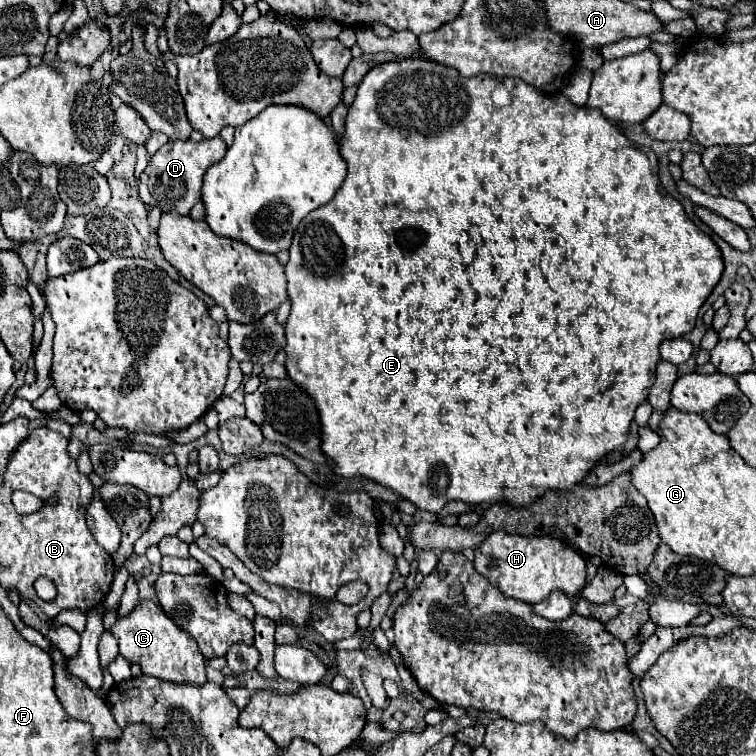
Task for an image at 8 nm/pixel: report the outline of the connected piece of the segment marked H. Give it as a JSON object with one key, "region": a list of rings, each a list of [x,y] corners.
{"region":[[[503,530],[487,536],[481,546],[475,548],[473,566],[491,584],[495,584],[505,596],[523,600],[527,604],[537,604],[545,600],[553,590],[563,590],[575,596],[585,586],[585,560],[567,548],[561,540],[551,536],[521,536],[507,534]]]}

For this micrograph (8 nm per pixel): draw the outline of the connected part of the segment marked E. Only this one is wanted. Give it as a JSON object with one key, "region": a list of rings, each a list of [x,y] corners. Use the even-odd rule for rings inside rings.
{"region":[[[395,60],[395,62],[385,62],[379,64],[377,68],[369,70],[367,76],[361,80],[357,88],[355,102],[347,114],[345,120],[345,138],[339,142],[341,144],[341,154],[349,166],[347,178],[337,190],[335,198],[327,202],[325,206],[313,210],[303,218],[299,224],[293,244],[289,248],[289,262],[285,266],[287,274],[287,294],[293,302],[291,314],[285,322],[285,336],[287,336],[287,374],[289,378],[305,388],[309,396],[315,400],[319,406],[321,414],[321,438],[323,438],[323,452],[327,458],[335,462],[335,472],[339,476],[367,476],[391,490],[395,490],[399,496],[407,498],[421,510],[429,512],[439,512],[447,500],[461,500],[465,504],[495,504],[501,500],[507,500],[509,504],[521,504],[527,506],[535,498],[539,498],[547,488],[559,488],[559,490],[571,490],[575,484],[579,484],[589,470],[595,466],[597,460],[601,460],[605,454],[617,450],[625,442],[625,434],[629,430],[629,424],[633,422],[635,408],[647,400],[647,392],[653,386],[655,380],[655,368],[657,362],[661,360],[659,356],[659,344],[663,340],[671,338],[681,338],[683,334],[691,332],[697,320],[697,312],[703,306],[703,302],[709,298],[711,290],[717,286],[717,282],[723,276],[723,258],[721,250],[717,244],[695,226],[693,220],[683,212],[683,206],[679,200],[675,200],[671,194],[663,192],[661,180],[659,180],[659,160],[657,154],[651,148],[637,146],[633,144],[627,136],[617,132],[607,118],[595,108],[579,108],[571,104],[563,94],[545,94],[537,88],[531,88],[531,84],[519,80],[519,78],[501,78],[501,76],[491,76],[491,74],[479,74],[479,76],[459,76],[455,68],[447,68],[443,64],[435,64],[431,60]],[[505,86],[511,94],[511,104],[509,106],[495,106],[491,100],[491,94],[495,88]]]}

